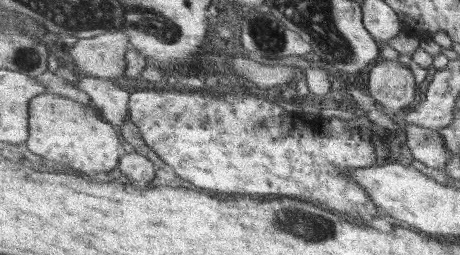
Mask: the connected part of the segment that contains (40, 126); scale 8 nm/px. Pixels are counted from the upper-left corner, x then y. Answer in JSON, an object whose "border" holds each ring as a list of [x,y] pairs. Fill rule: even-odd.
{"border":[[[44,93],[31,101],[29,123],[32,127],[28,147],[50,161],[66,163],[68,167],[87,177],[106,177],[106,173],[118,168],[122,141],[114,124],[102,121],[94,105],[72,101],[64,95]]]}

